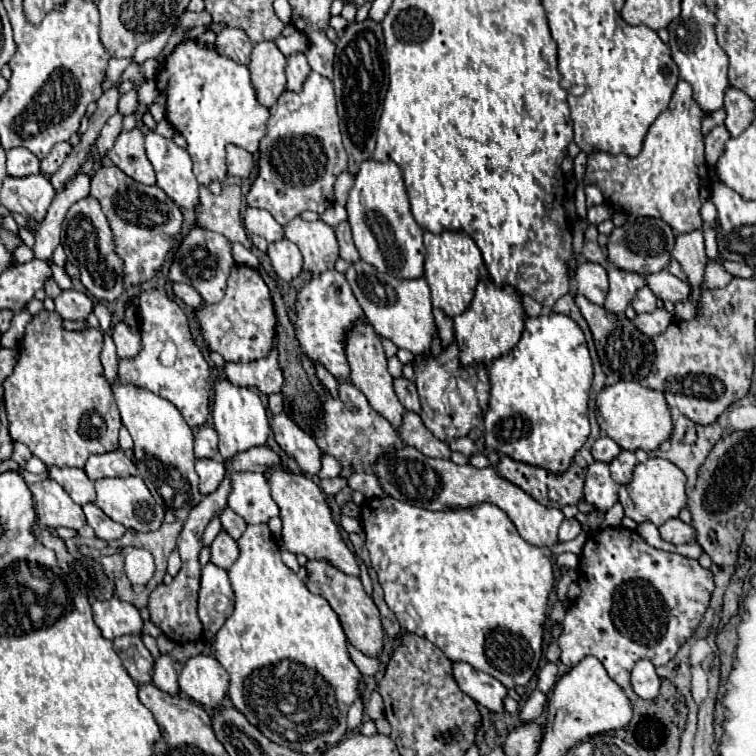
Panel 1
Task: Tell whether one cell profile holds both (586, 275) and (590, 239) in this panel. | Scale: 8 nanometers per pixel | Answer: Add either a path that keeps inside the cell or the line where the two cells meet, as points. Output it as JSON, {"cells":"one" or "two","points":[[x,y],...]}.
{"cells":"two","points":[[581,260],[596,262],[597,264],[603,266],[603,268],[608,269]]}

